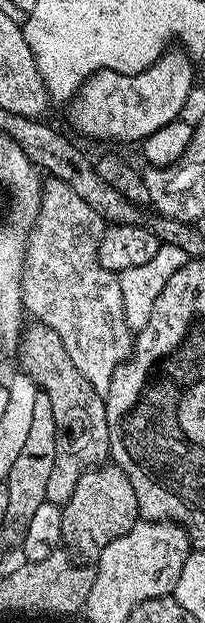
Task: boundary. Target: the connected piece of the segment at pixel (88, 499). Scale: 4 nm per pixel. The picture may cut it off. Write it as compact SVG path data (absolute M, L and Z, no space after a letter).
M113 464L94 466L76 480L72 496L62 506L62 541L79 559L97 560L112 540L120 540L139 520L136 492L128 484L128 476Z

